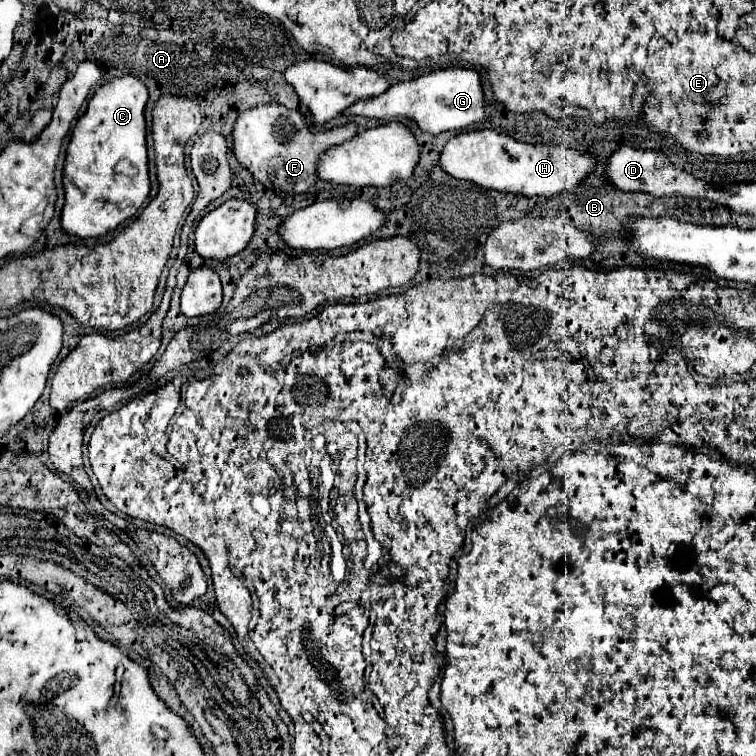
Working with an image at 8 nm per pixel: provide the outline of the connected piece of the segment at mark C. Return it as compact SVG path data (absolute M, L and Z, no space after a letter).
M126 75L102 85L90 99L86 113L78 119L64 165L66 203L62 209L62 227L70 235L82 239L102 237L130 219L146 201L150 193L144 119L146 103L146 85Z

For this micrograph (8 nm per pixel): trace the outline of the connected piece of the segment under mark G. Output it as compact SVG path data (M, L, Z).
M450 67L450 69L440 69L440 71L420 75L418 79L412 81L396 83L378 97L352 103L352 107L348 107L344 115L364 115L364 117L384 119L384 121L388 121L390 117L410 117L420 125L422 131L428 131L432 135L444 131L456 131L456 129L460 131L470 127L472 123L484 121L486 117L484 87L482 87L480 73L476 69Z

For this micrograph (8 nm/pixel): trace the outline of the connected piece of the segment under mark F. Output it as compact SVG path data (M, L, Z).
M260 105L244 111L232 131L236 159L268 189L276 193L304 193L316 179L316 163L320 155L358 133L356 123L334 127L328 131L312 131L300 111L288 111L284 105Z

